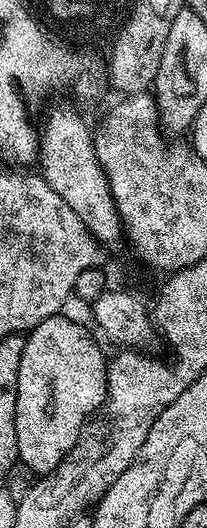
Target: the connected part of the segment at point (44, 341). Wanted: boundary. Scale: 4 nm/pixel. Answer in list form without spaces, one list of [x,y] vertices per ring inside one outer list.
[[[59,314],[52,318],[44,318],[44,322],[40,322],[35,328],[30,329],[24,342],[24,354],[20,354],[20,378],[16,386],[16,446],[18,447],[18,458],[21,467],[31,468],[34,474],[45,474],[56,470],[56,466],[60,466],[60,462],[68,454],[68,450],[72,450],[72,446],[76,446],[76,438],[80,434],[80,430],[86,424],[86,421],[98,411],[100,405],[106,401],[106,366],[107,357],[102,357],[102,348],[94,341],[94,336],[82,324],[77,324],[74,320],[69,320],[66,314]]]

